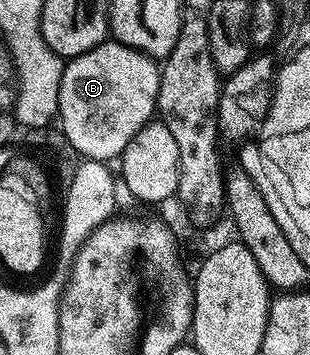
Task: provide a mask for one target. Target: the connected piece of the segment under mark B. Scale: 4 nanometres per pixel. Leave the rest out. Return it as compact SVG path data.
M109 38L105 43L87 50L83 54L72 57L63 70L63 78L59 82L59 106L57 114L61 133L75 146L78 157L85 160L104 162L116 161L125 151L127 142L139 134L144 124L154 119L157 109L161 69L158 61L126 44L118 44Z

